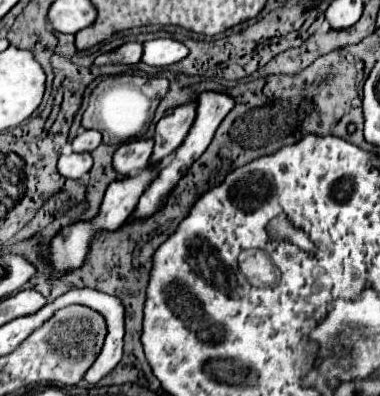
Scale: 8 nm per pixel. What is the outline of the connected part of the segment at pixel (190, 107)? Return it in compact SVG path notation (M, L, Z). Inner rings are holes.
M196 103L174 107L164 113L164 117L156 123L154 151L148 165L154 165L154 161L164 161L180 147L186 133L190 131L194 115L196 115Z

